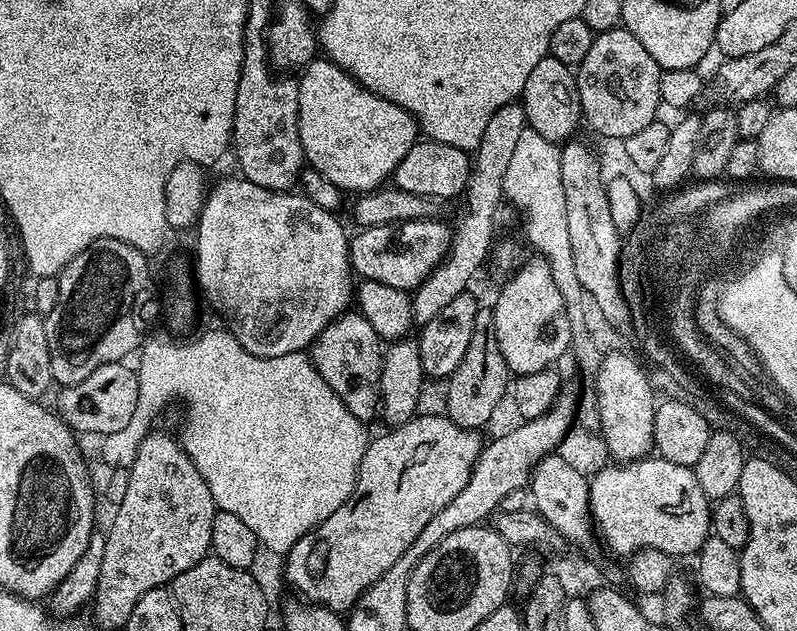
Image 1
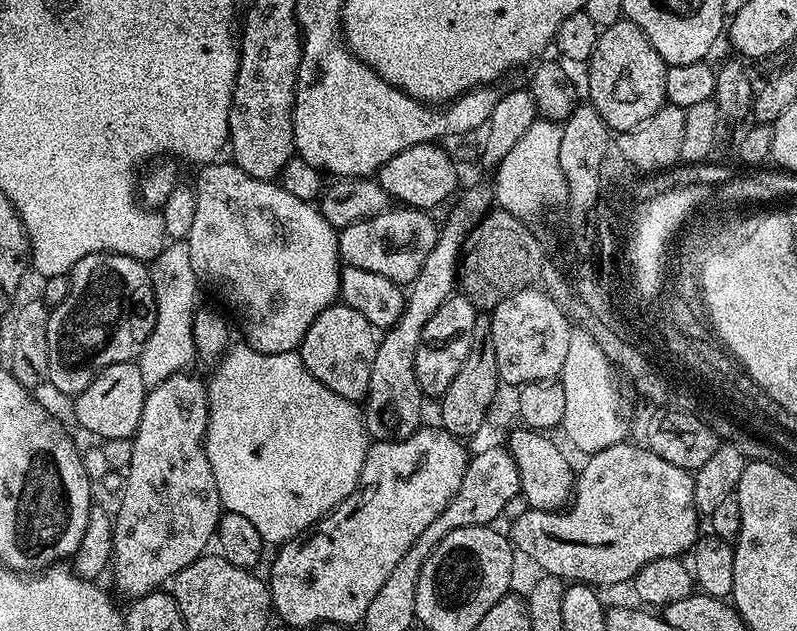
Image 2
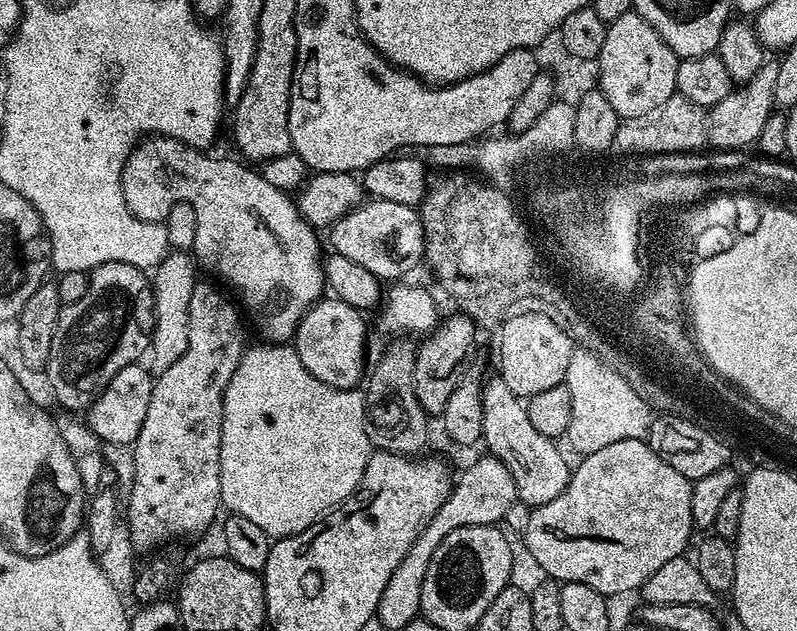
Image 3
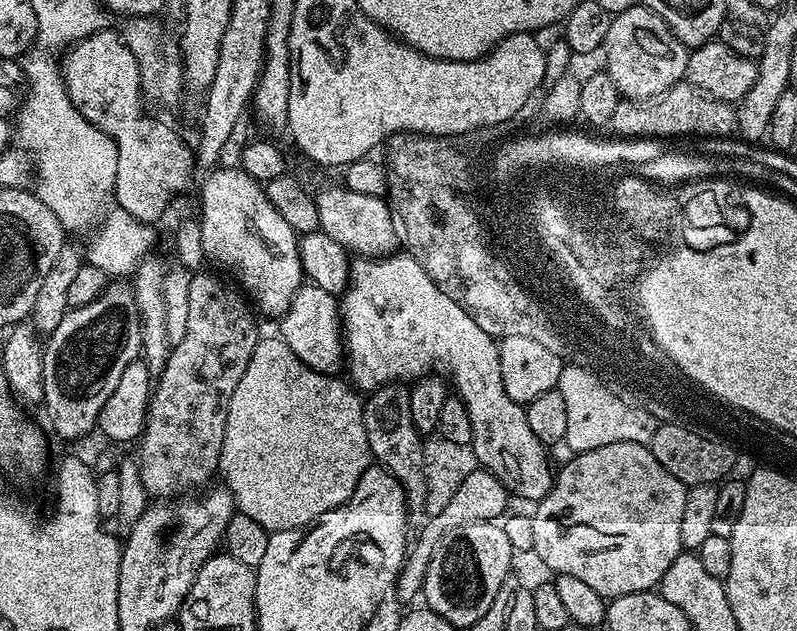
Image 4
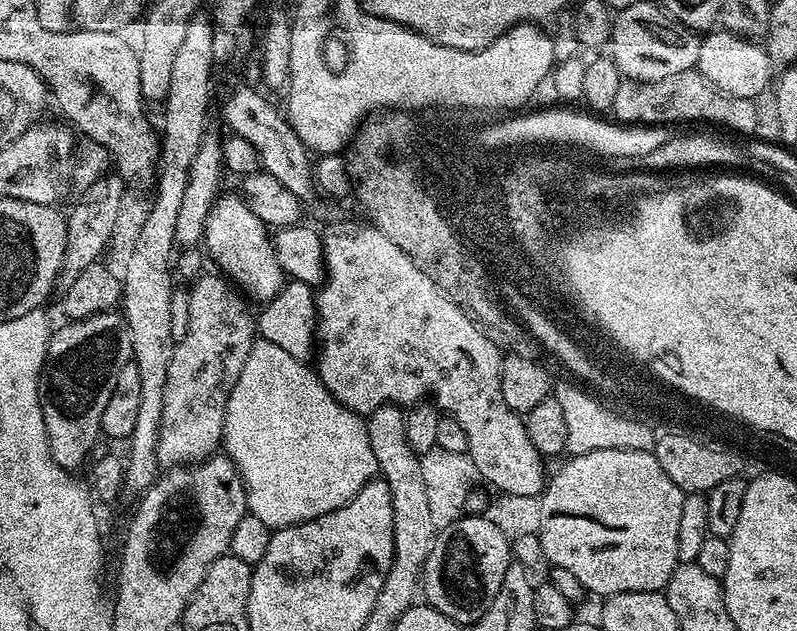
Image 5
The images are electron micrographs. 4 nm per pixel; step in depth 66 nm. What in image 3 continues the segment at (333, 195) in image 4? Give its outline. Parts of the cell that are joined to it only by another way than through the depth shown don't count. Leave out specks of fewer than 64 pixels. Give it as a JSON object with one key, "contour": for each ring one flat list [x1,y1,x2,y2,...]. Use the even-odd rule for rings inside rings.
{"contour":[[365,199,354,210,350,210,330,229,332,252,358,262,358,266,370,270,382,282,396,282,416,263,424,260,424,228,415,207,398,205,396,202]]}

